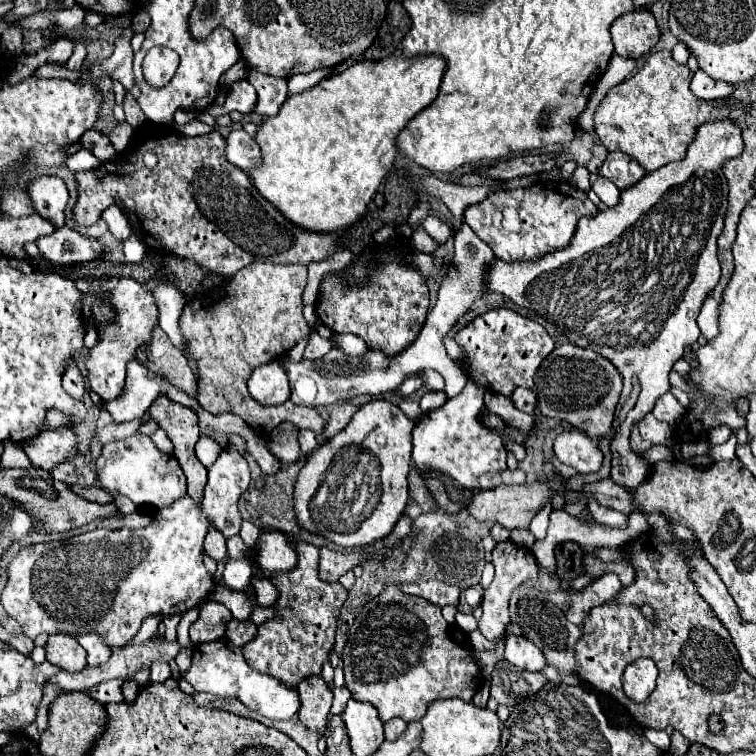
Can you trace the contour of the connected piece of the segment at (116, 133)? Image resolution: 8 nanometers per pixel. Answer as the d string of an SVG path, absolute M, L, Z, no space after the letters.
M119 122L119 124L109 132L109 140L111 140L111 144L113 144L113 148L115 148L117 152L123 152L125 148L129 148L131 134L133 134L133 128L131 128L127 122Z

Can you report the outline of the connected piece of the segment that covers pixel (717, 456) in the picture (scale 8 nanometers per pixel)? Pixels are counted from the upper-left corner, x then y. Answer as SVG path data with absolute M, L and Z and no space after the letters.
M731 436L725 444L711 446L709 456L711 456L713 460L735 460L735 458L737 458L735 448L737 448L737 438L735 438L735 436Z

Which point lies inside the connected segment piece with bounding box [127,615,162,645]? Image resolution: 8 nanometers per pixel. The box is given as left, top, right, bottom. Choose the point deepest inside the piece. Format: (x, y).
(149, 628)

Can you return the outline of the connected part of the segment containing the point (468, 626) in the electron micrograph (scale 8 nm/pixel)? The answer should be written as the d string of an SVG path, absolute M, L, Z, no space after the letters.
M457 611L455 615L455 622L467 633L478 629L478 620L472 614L463 614Z

